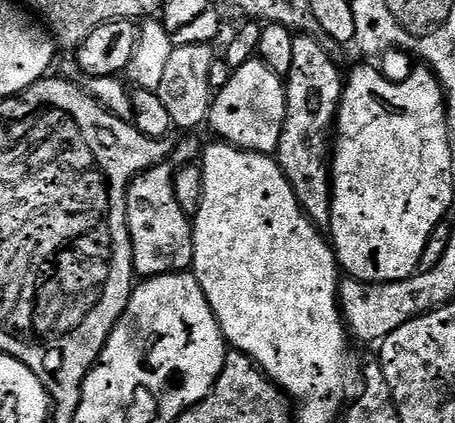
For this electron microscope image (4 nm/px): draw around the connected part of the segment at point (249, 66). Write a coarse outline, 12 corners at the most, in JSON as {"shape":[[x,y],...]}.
{"shape":[[258,58],[215,93],[207,127],[245,152],[275,153],[285,81]]}

